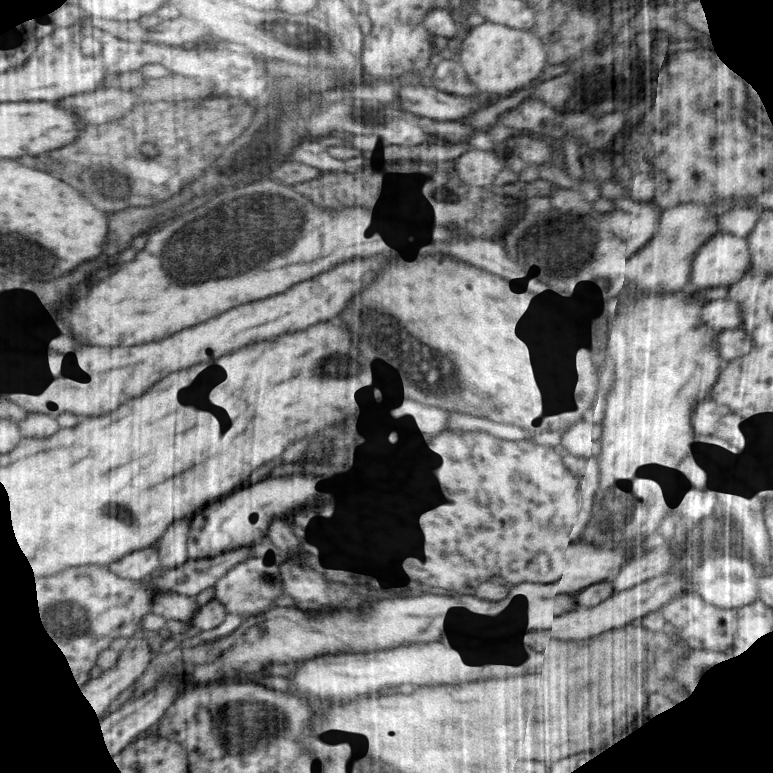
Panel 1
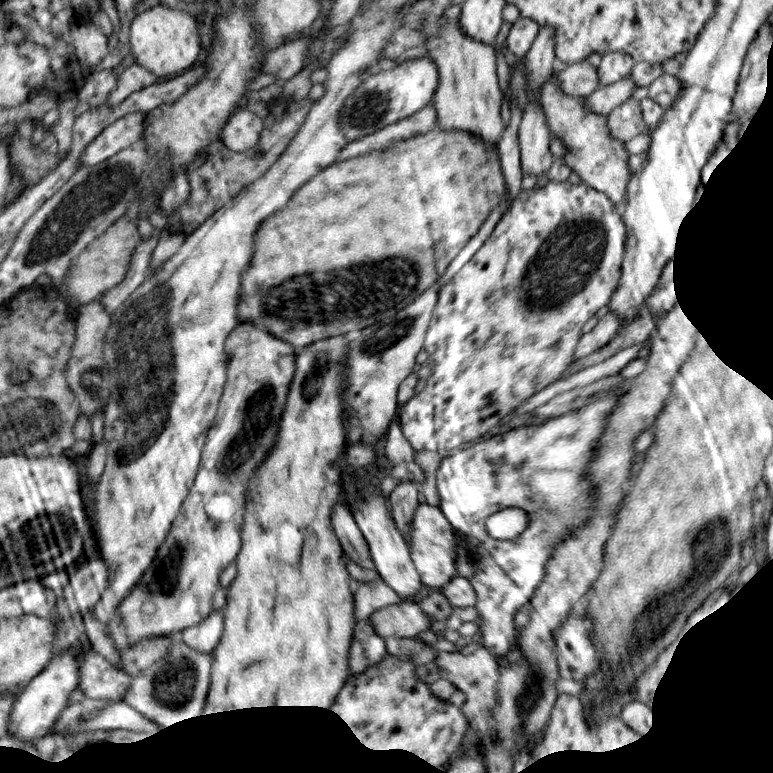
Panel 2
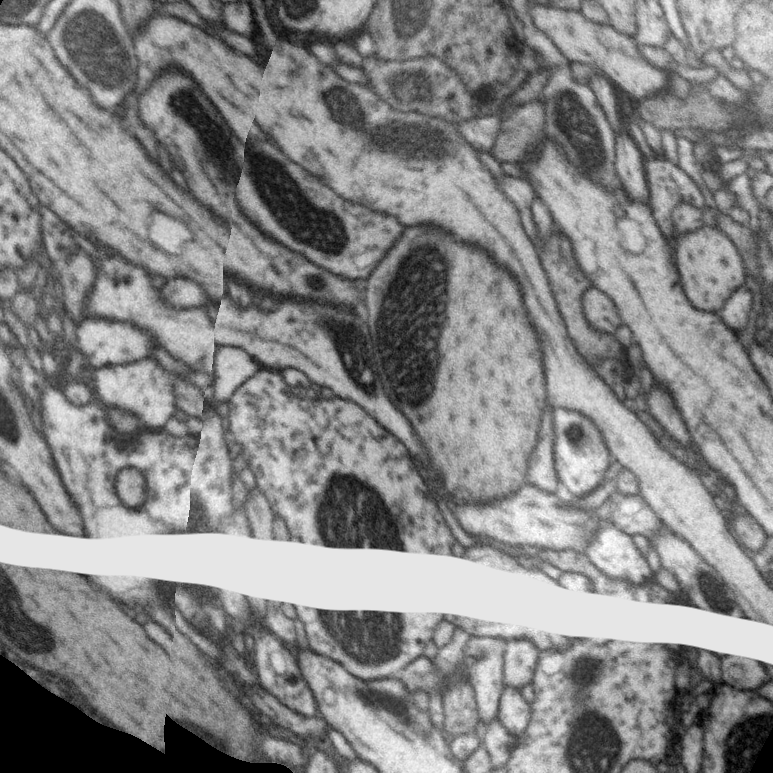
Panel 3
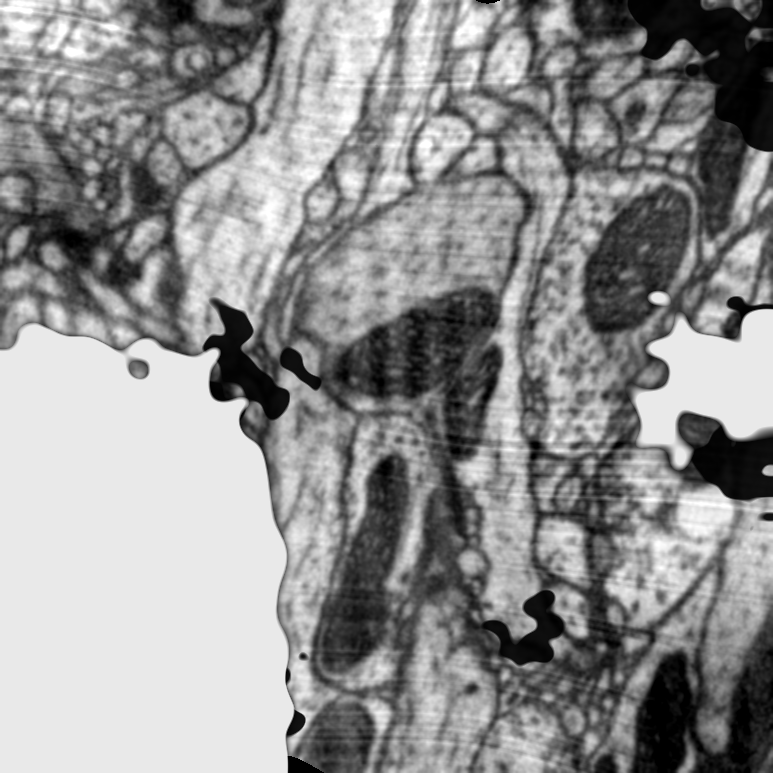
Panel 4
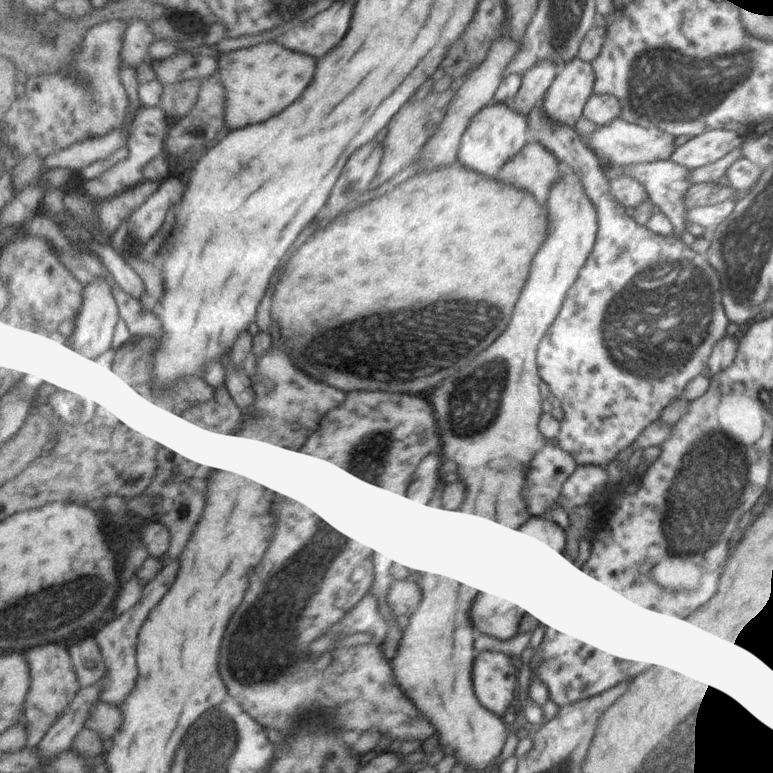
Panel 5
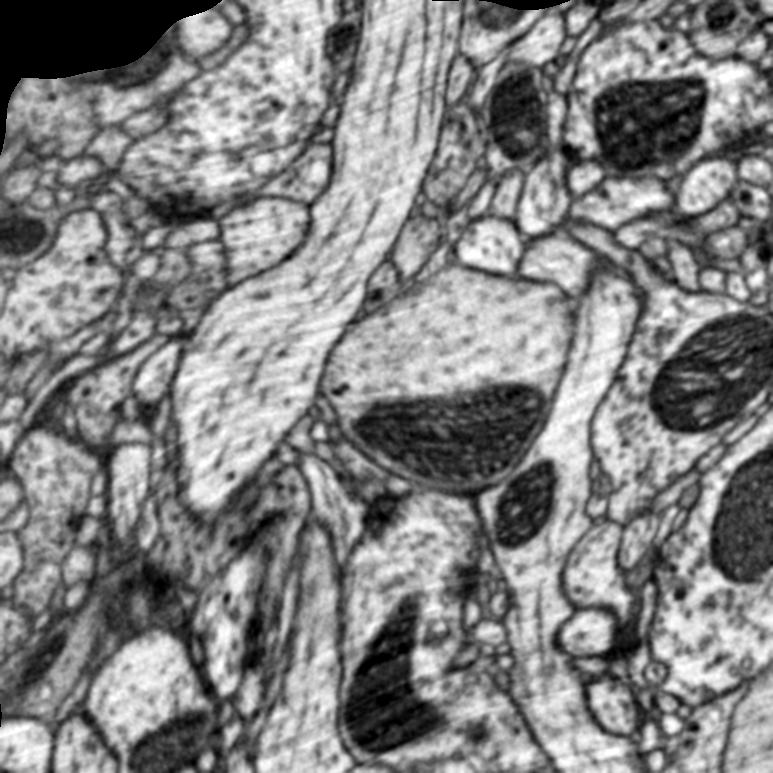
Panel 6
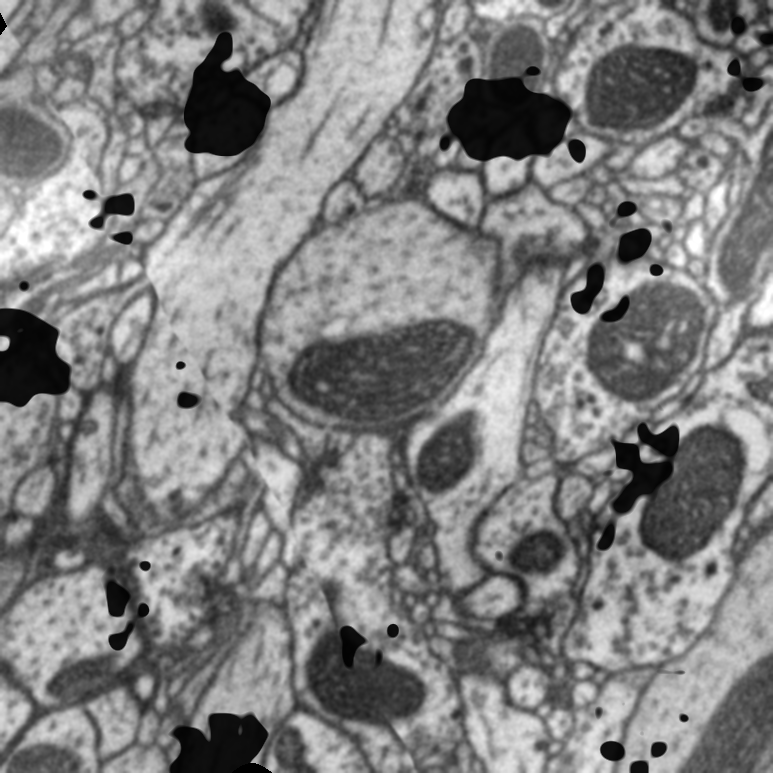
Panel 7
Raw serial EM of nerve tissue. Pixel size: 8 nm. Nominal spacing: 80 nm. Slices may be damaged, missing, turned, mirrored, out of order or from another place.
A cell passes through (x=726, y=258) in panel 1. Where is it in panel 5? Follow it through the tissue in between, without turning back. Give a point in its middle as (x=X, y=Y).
(x=573, y=87)

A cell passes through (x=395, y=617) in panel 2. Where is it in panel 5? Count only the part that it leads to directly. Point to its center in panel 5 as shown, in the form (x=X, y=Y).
(x=360, y=463)

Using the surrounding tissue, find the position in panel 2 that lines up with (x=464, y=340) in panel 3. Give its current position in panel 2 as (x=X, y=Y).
(x=328, y=244)

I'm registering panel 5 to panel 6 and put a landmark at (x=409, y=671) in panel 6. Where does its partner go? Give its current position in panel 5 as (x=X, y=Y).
(x=304, y=621)

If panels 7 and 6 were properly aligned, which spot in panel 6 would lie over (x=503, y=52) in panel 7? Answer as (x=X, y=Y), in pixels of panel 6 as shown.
(x=505, y=111)

